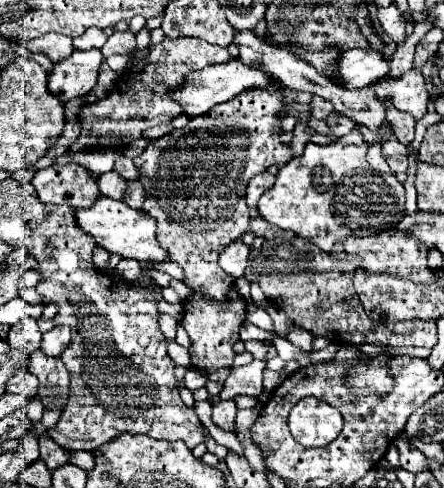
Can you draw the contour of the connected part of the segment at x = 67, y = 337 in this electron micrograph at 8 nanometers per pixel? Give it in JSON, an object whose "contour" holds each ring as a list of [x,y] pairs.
{"contour":[[[53,327],[51,331],[43,333],[41,351],[49,357],[61,357],[61,353],[67,349],[71,341],[71,329],[69,327]]]}

